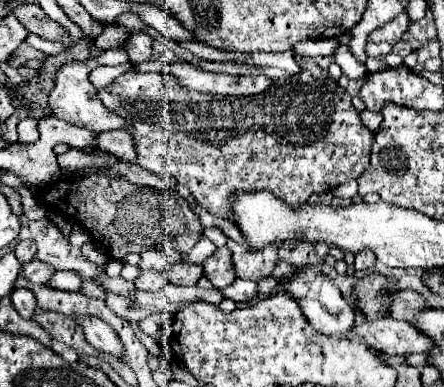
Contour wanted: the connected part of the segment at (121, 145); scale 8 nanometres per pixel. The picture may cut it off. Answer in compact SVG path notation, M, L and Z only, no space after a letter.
M104 131L98 133L94 139L96 147L108 153L118 155L122 161L136 161L136 149L132 147L132 137L128 135L128 131Z

